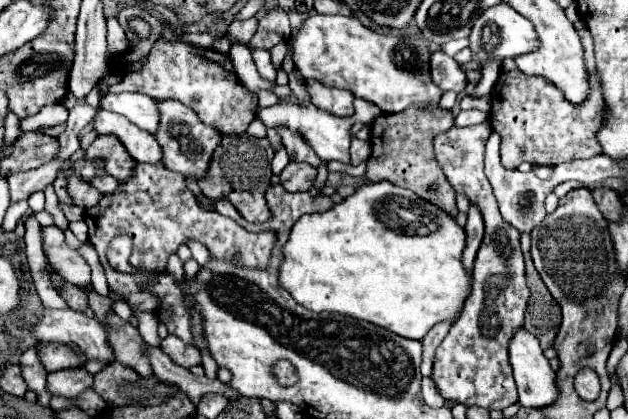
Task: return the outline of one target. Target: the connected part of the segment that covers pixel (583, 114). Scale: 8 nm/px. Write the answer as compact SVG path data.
M586 26L576 28L584 47L584 61L590 79L590 93L578 105L570 103L554 83L538 75L522 73L512 59L502 63L500 79L490 93L490 125L502 137L500 155L506 169L516 169L524 161L532 165L560 165L574 159L588 159L602 151L596 141L596 131L602 119L602 89L594 65L593 39Z

